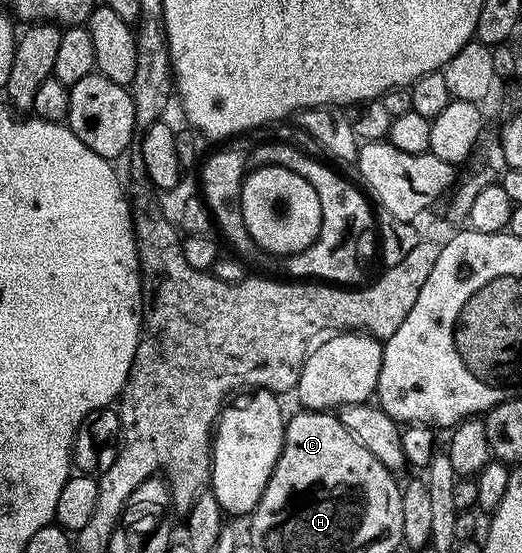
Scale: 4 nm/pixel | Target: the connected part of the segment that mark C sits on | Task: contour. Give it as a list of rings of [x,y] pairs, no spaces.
[[[298,410],[286,421],[286,433],[284,434],[284,446],[280,450],[280,458],[268,478],[268,486],[260,498],[258,507],[254,509],[258,520],[278,520],[278,496],[290,496],[294,488],[306,488],[310,480],[326,480],[326,484],[362,484],[366,492],[370,492],[370,504],[378,504],[378,520],[370,520],[370,524],[382,524],[386,520],[386,532],[402,532],[401,522],[401,498],[402,488],[394,481],[395,473],[385,468],[371,452],[364,450],[360,442],[341,424],[337,415],[329,411],[311,412],[309,410]]]

